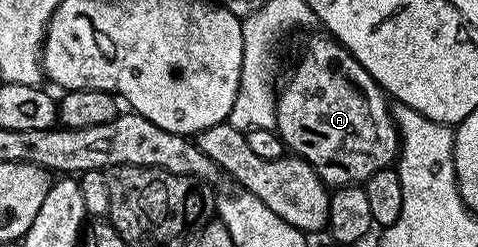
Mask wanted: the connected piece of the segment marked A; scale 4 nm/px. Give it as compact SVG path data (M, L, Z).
M328 34L313 35L305 43L289 80L280 84L277 93L277 126L275 128L286 148L297 158L307 161L317 176L330 189L364 185L371 173L393 167L401 149L401 137L393 119L390 102L359 61Z

